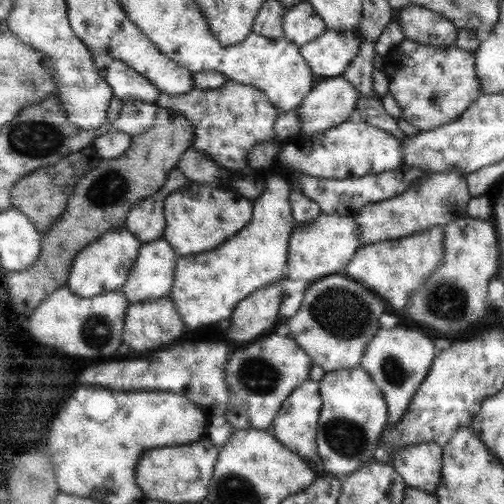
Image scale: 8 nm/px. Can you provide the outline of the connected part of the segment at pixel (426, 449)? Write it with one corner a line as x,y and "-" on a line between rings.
422,442
394,450
392,466
406,486
434,494
442,478
442,447

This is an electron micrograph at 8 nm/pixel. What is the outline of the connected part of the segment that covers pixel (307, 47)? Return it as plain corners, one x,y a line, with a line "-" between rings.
326,29
320,36
300,47
300,54
312,74
335,77
344,74
360,49
360,30
340,32

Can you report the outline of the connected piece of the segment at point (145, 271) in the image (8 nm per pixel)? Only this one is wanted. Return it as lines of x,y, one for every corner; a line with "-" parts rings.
164,238
141,243
138,257
120,290
121,294
129,304
168,298
174,284
178,258
180,255
172,250

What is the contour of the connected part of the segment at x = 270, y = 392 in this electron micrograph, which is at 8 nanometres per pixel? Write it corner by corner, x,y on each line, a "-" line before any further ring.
275,332
244,345
234,348
225,365
228,408
223,418
234,430
252,428
267,431
292,390
309,380
312,365
294,340

